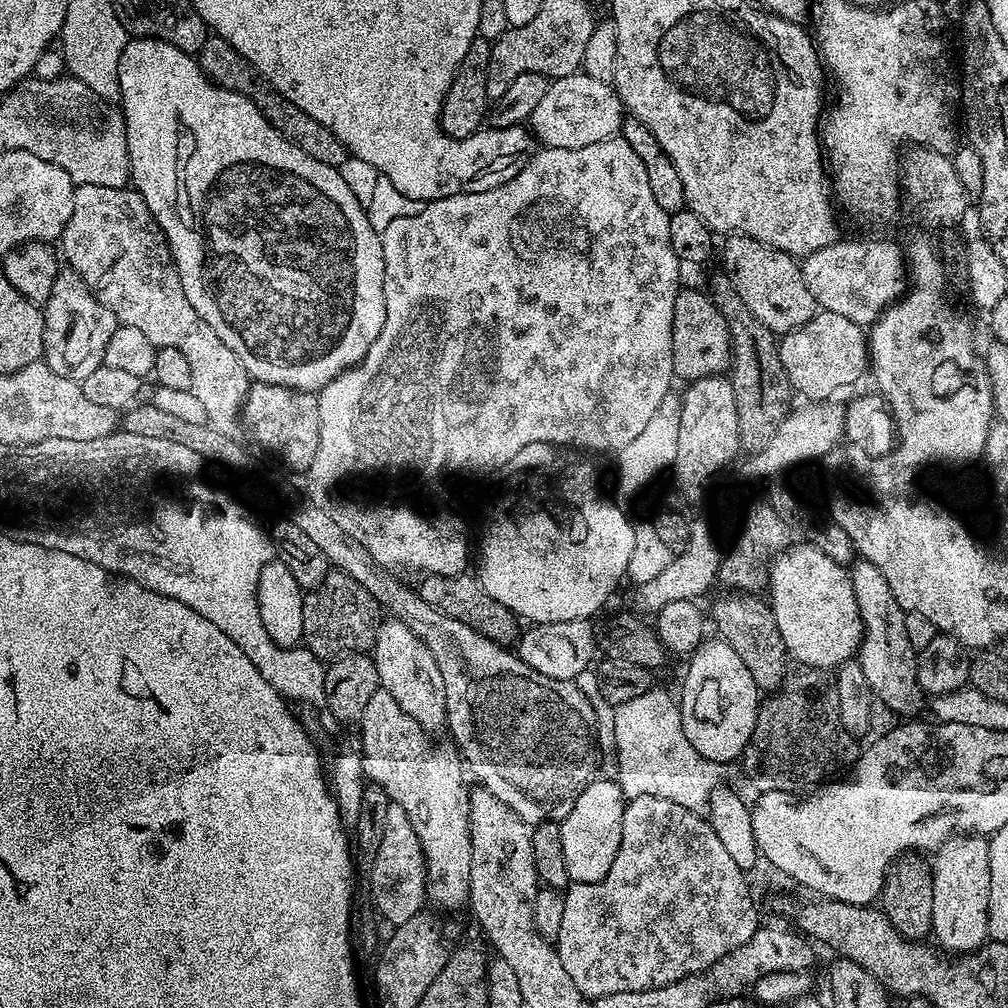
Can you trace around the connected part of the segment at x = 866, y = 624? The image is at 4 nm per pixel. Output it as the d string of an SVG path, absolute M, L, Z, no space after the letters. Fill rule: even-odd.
M863 558L853 559L850 575L862 625L858 659L866 674L866 682L870 682L873 697L886 702L886 706L898 714L916 712L922 698L922 691L916 681L918 652L915 647L912 649L912 640L908 637L905 610L898 606L894 590L890 590L890 582L886 582L882 570L878 570L874 562Z

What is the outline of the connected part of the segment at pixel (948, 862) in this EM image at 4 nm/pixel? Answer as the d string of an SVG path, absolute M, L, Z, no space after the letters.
M957 834L936 849L931 865L934 878L934 918L931 935L936 936L935 943L948 954L976 951L989 939L990 850L988 840L975 834Z

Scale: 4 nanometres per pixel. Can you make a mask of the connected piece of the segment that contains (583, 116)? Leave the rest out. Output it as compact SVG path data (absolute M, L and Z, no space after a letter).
M586 71L572 72L569 76L555 77L549 83L546 94L538 106L534 106L534 114L530 118L530 131L537 141L546 148L581 148L584 144L593 144L608 140L612 136L621 135L626 109L620 95L609 82L599 81Z

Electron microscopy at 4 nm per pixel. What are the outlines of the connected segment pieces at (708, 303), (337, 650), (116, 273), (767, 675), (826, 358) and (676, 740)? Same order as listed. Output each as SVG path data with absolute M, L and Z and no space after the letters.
M681 287L674 298L672 323L672 374L677 381L691 382L707 376L719 376L732 367L730 330L722 311L707 291Z
M330 570L323 582L305 595L302 610L303 647L325 662L344 653L363 653L376 642L376 630L382 623L381 616L380 605L370 598L370 594L366 594L366 590L362 590L362 586L350 574Z
M79 185L74 194L74 214L70 214L70 222L66 222L64 227L63 244L62 256L67 267L80 275L82 282L90 286L94 298L98 298L102 306L109 308L120 324L142 330L142 334L146 334L146 338L150 338L150 342L157 348L174 346L174 350L183 354L190 365L192 393L206 409L208 423L220 431L235 433L236 423L241 423L242 420L244 399L248 396L250 387L248 371L242 366L234 350L230 350L230 346L226 346L226 342L222 342L222 338L218 338L218 334L214 334L214 330L206 326L198 310L190 306L190 298L186 298L186 290L182 290L180 275L172 260L168 240L140 193L131 186L115 188Z
M726 592L714 604L710 614L714 616L714 622L717 628L719 637L732 645L738 653L738 658L745 663L750 676L754 678L755 684L764 692L777 691L784 681L784 675L788 669L788 658L785 650L785 642L782 640L781 630L778 629L777 619L774 618L771 605L759 595L753 593L737 593Z
M823 310L817 311L810 322L798 326L798 330L783 333L779 337L782 366L785 367L793 393L800 392L805 401L822 401L835 397L839 388L848 388L870 368L868 336L859 324Z
M653 686L647 692L638 694L626 702L615 705L613 712L616 712L612 716L612 736L616 739L616 768L620 771L618 783L620 789L624 791L625 797L628 800L633 800L634 798L642 798L642 794L654 794L656 798L670 798L672 802L678 802L680 806L686 806L692 812L703 813L709 807L712 793L721 787L722 781L720 779L723 778L726 768L725 765L715 764L706 758L702 758L702 754L698 754L698 750L694 750L694 746L690 746L690 738L686 738L686 730L682 730L682 718L680 717L680 706L677 697L673 693L671 696L670 693L663 692L659 686Z

